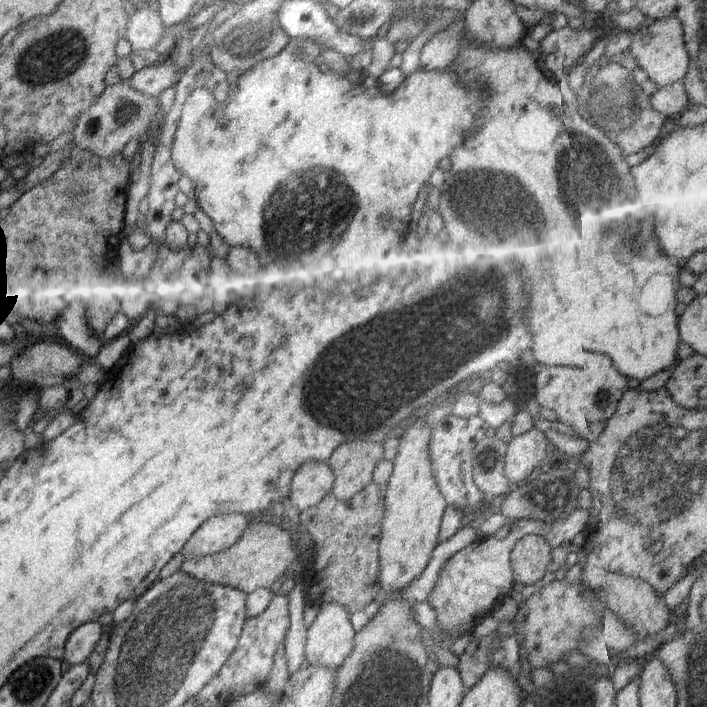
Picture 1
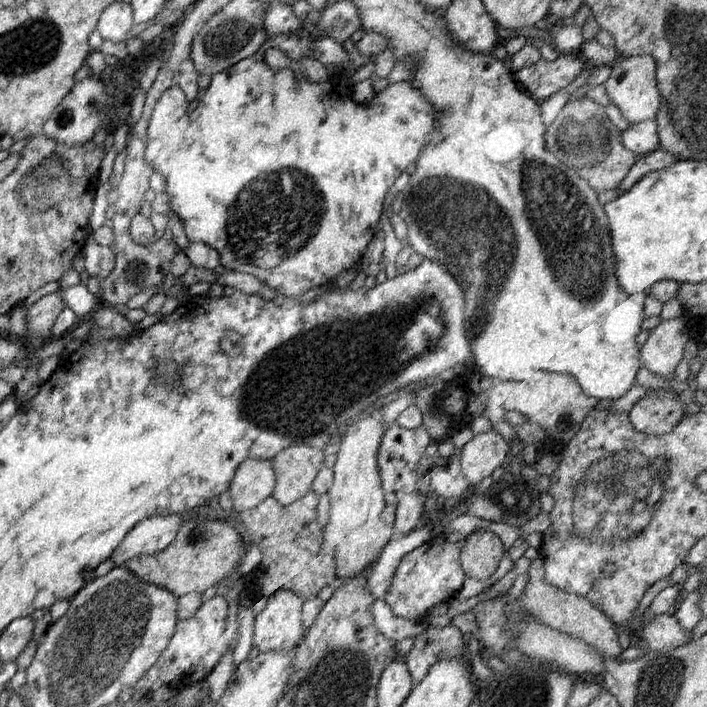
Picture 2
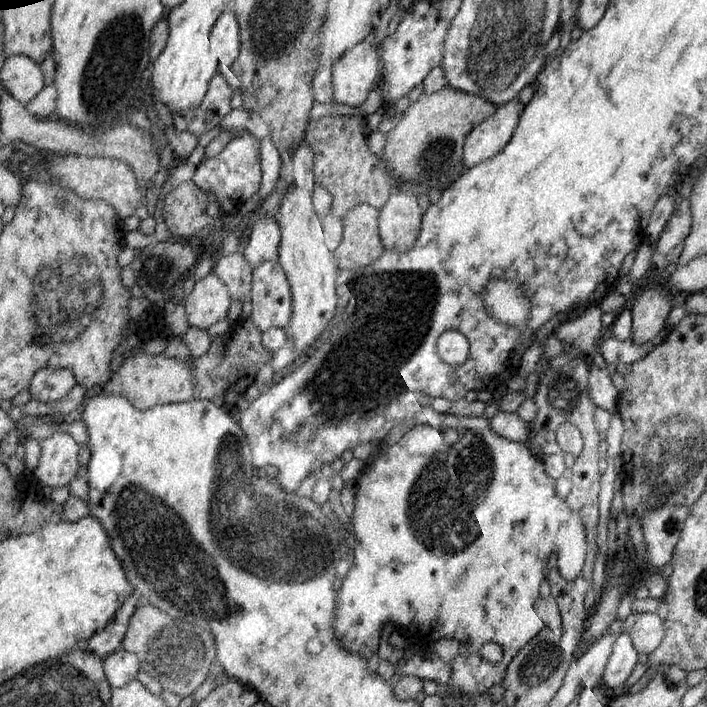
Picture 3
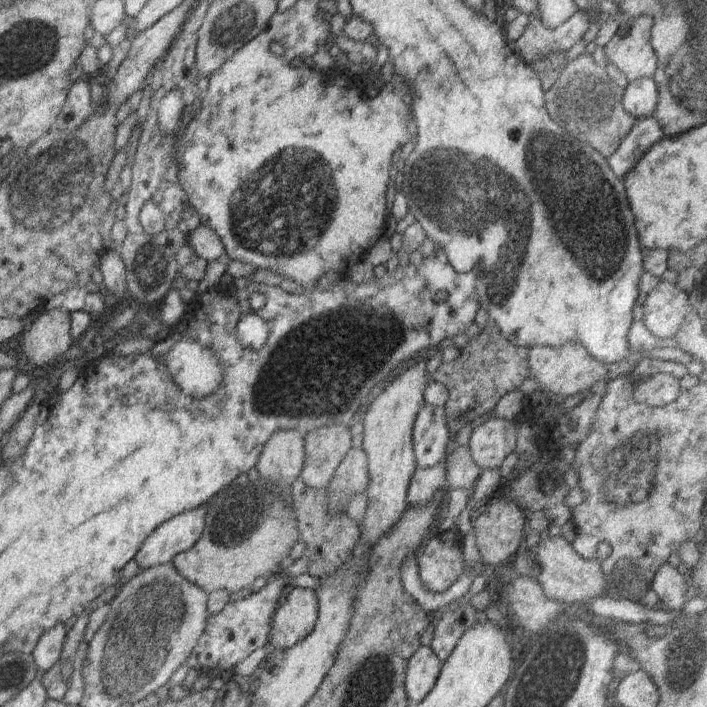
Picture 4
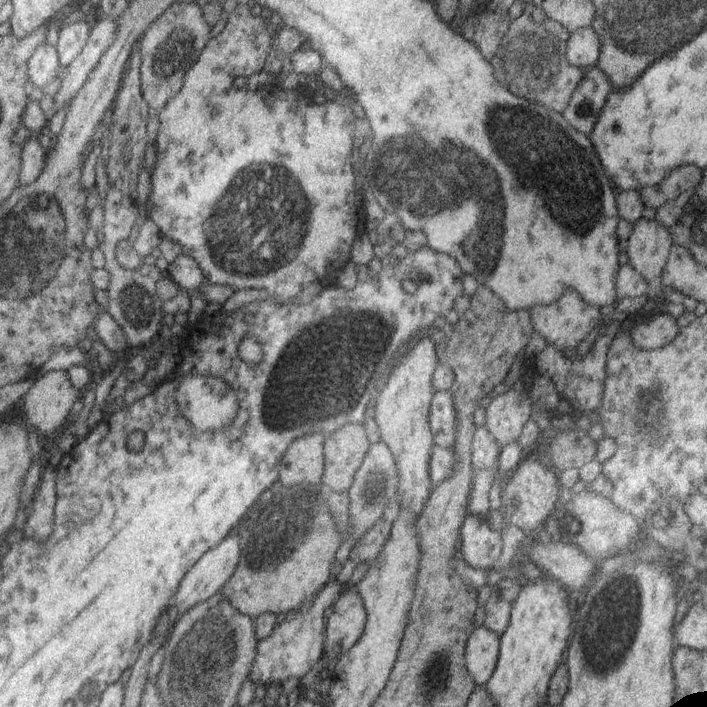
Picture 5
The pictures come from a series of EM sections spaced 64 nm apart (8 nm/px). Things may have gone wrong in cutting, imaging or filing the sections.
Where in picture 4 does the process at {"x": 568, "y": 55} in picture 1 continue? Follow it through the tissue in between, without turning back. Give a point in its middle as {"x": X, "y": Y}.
{"x": 538, "y": 41}

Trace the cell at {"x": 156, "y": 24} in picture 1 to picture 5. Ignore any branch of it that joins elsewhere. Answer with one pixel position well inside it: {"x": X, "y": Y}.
{"x": 45, "y": 62}

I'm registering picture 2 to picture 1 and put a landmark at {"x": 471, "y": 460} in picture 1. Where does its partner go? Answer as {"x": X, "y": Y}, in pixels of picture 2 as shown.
{"x": 413, "y": 470}

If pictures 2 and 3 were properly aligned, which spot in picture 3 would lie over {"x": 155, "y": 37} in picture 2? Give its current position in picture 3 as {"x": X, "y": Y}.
{"x": 602, "y": 625}

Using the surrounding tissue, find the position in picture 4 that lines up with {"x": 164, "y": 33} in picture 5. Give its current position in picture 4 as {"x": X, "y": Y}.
{"x": 230, "y": 2}

